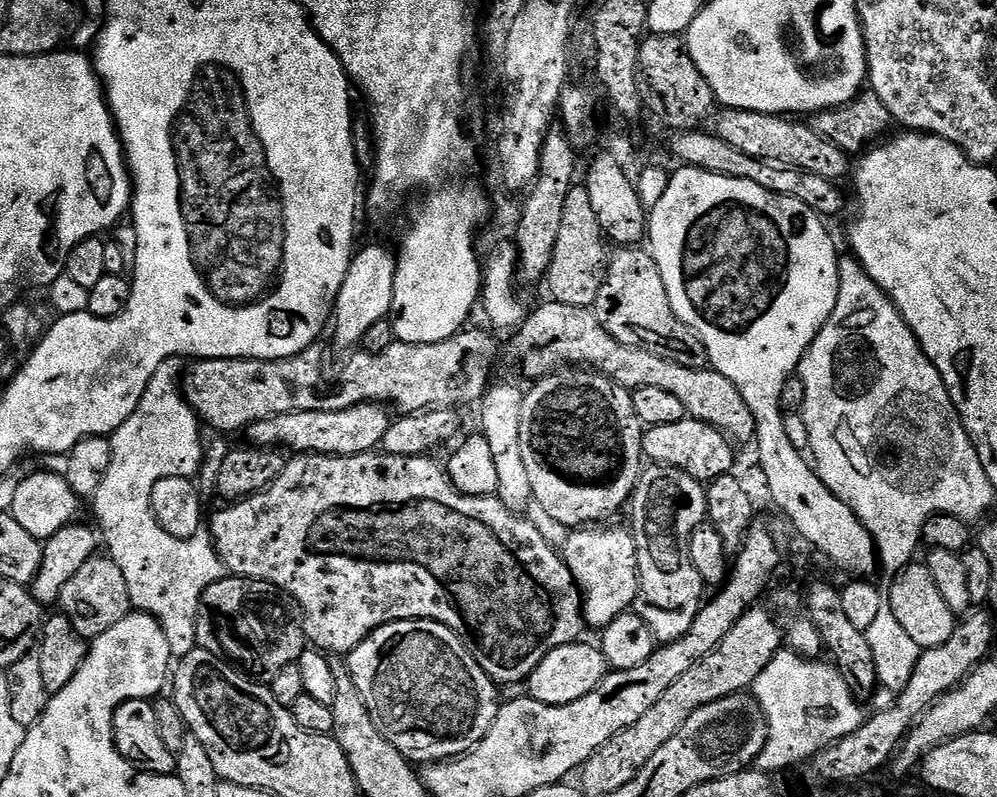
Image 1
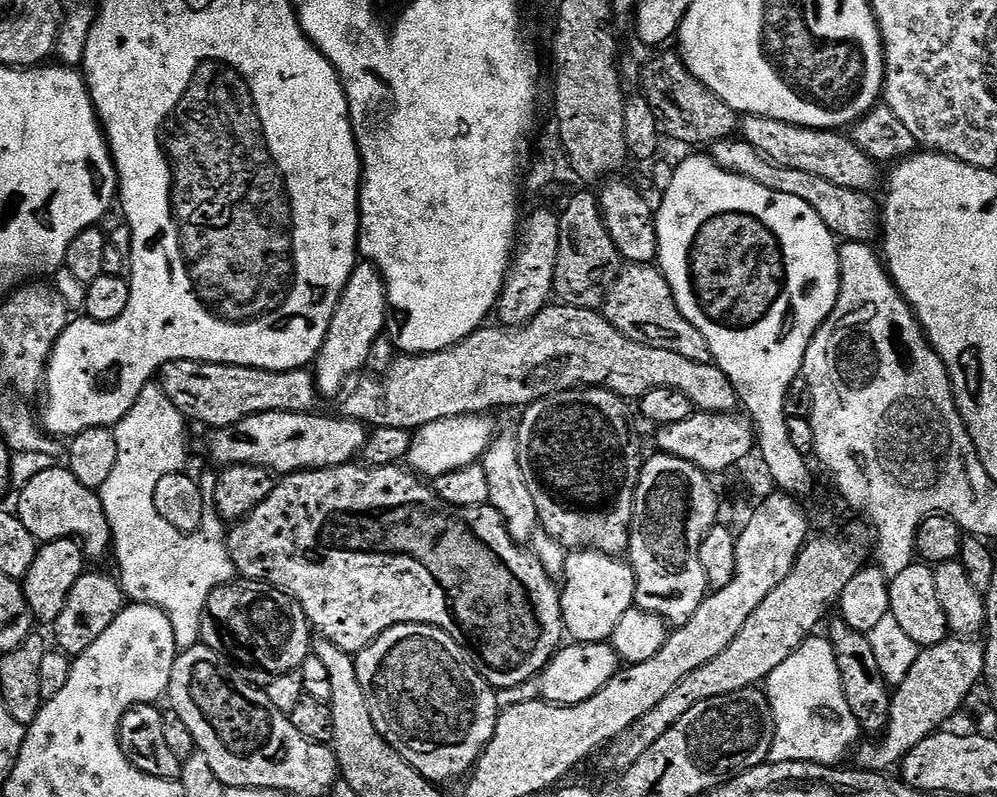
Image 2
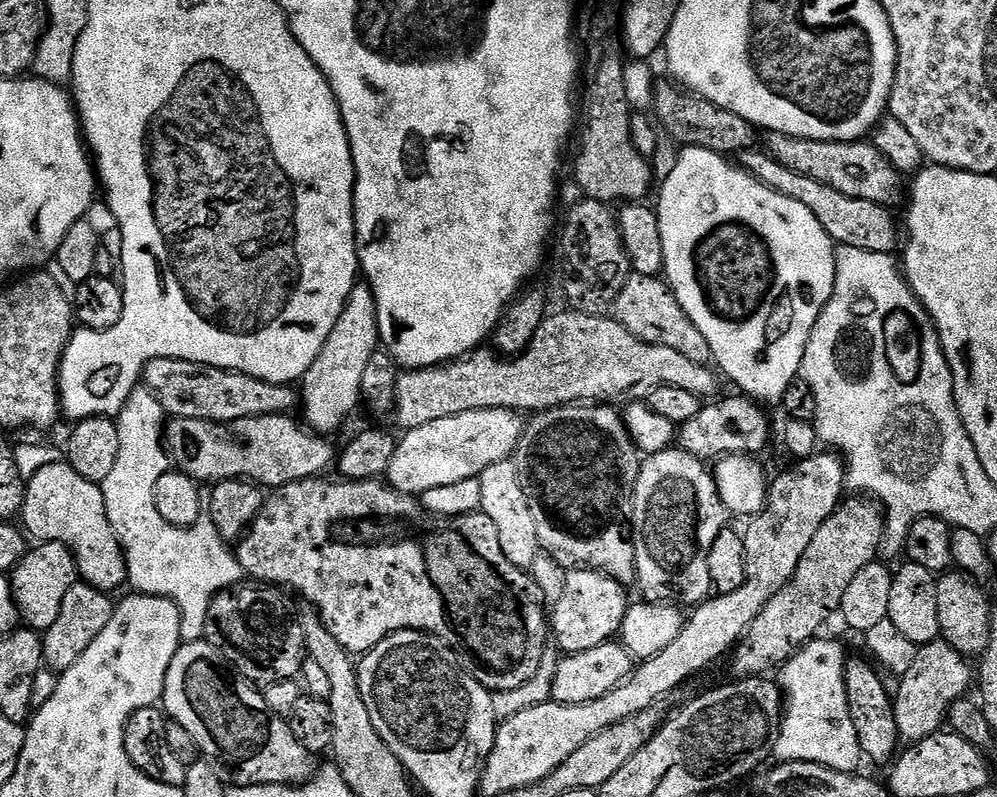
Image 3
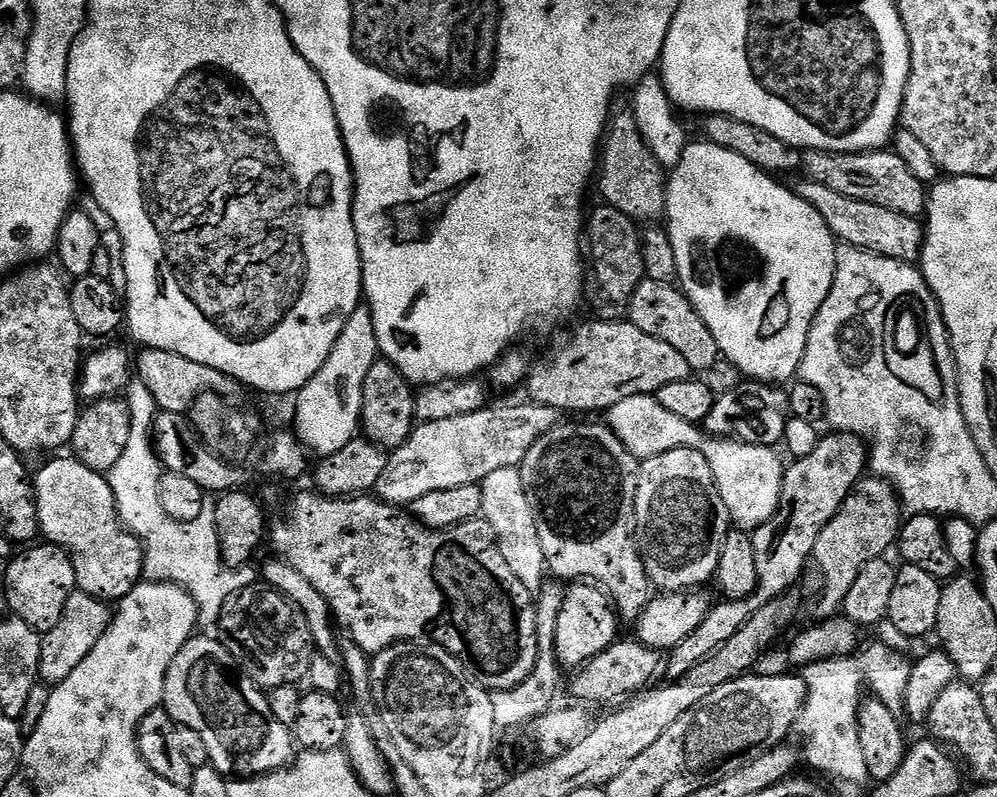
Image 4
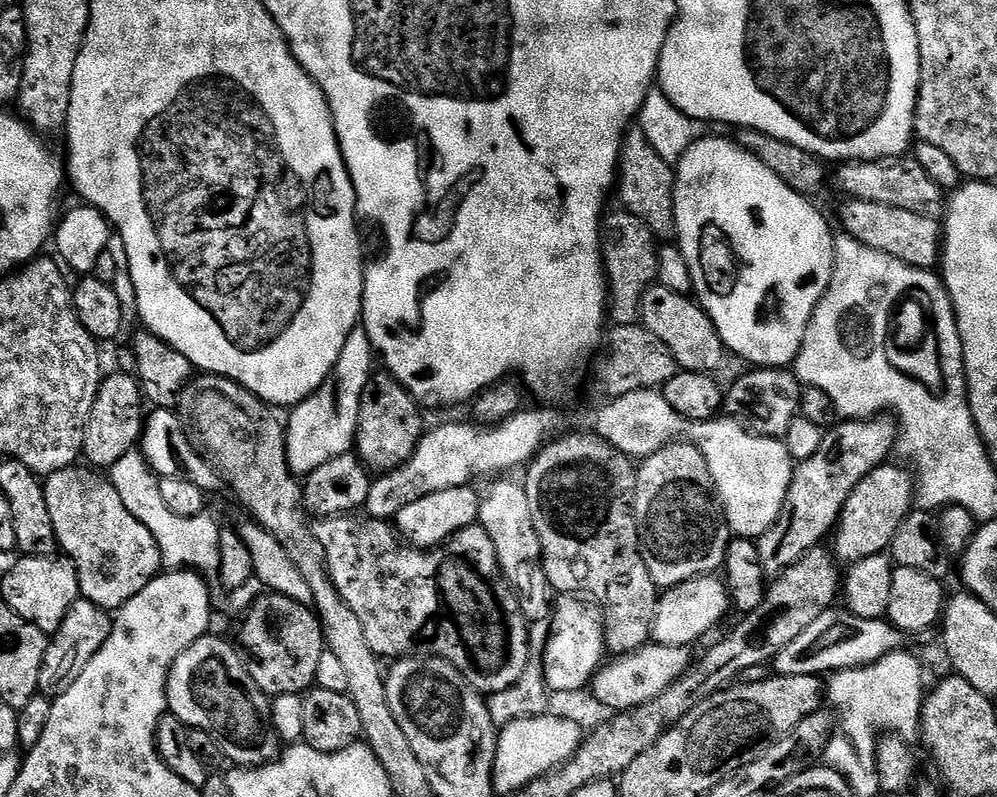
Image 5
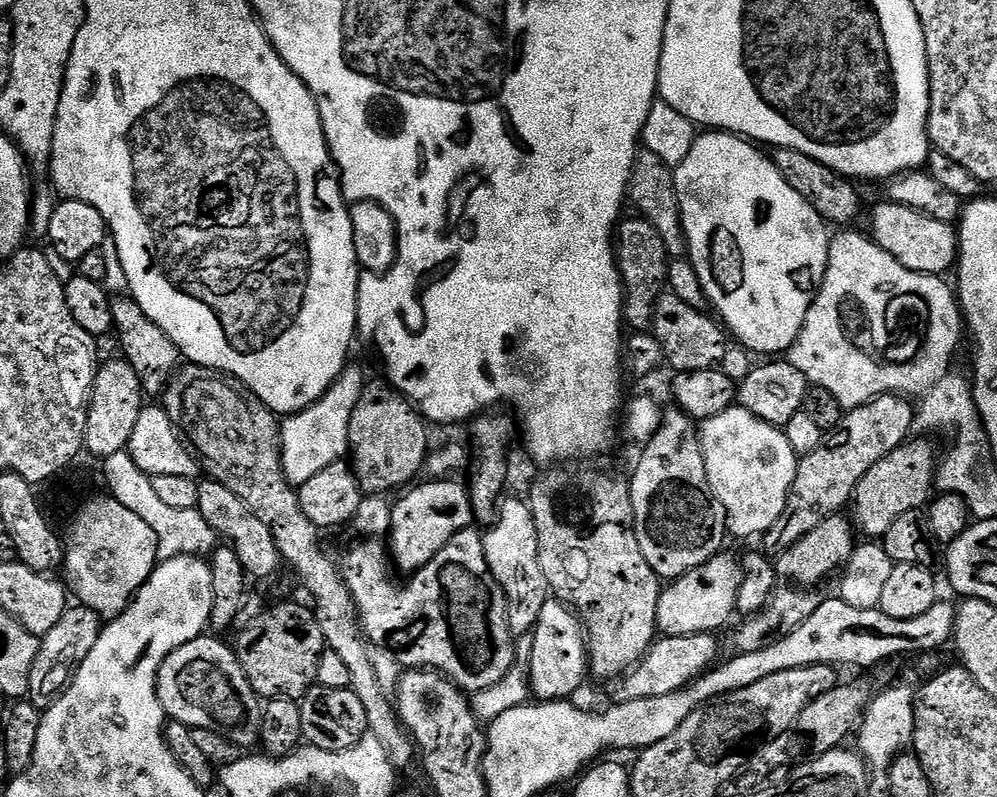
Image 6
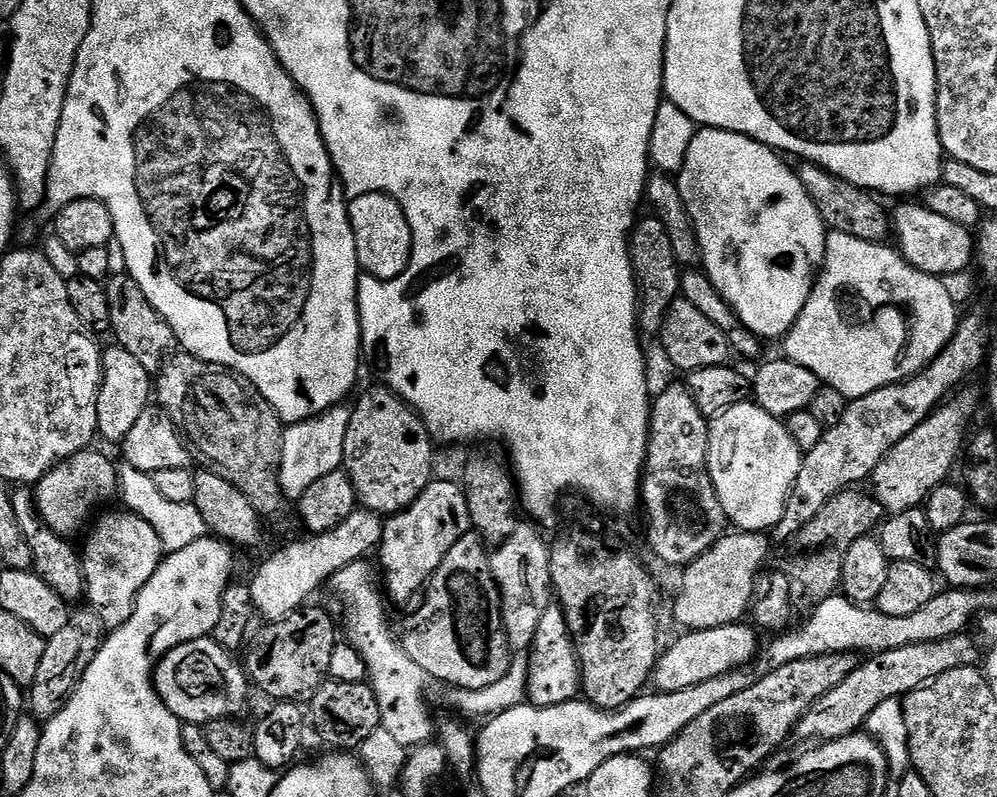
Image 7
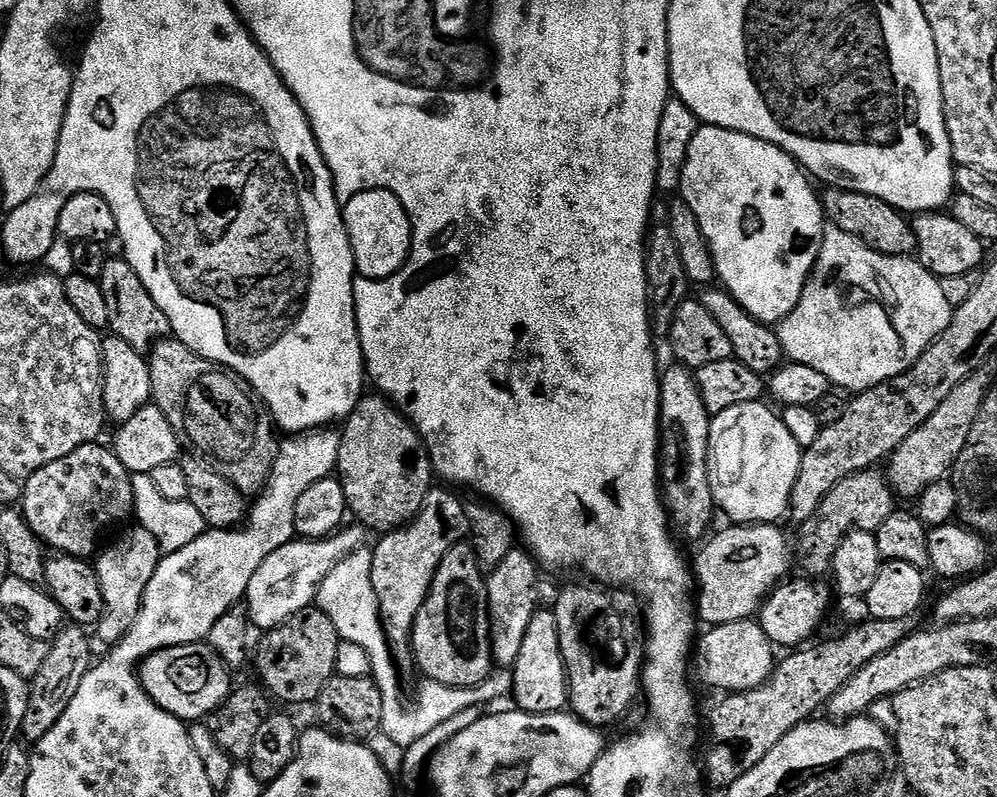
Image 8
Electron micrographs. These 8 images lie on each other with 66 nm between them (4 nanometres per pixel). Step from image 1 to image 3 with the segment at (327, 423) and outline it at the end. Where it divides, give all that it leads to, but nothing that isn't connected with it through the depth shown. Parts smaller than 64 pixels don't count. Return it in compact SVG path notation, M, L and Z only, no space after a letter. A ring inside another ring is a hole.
M288 414L275 416L251 416L239 421L240 440L231 436L229 429L223 424L214 424L210 420L195 420L181 416L169 419L164 430L164 443L168 450L171 463L179 471L188 475L201 486L221 484L227 480L251 480L268 490L286 486L290 482L310 480L325 475L328 467L335 465L338 460L338 448L331 444L327 435L314 432L299 419Z

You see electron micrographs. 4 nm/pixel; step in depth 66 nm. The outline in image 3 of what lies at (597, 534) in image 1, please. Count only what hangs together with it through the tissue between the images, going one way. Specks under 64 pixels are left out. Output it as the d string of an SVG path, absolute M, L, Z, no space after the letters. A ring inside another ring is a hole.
M572 570L565 578L562 598L550 612L550 632L554 644L561 653L571 654L582 650L594 650L594 646L609 643L619 633L630 599L625 585L609 576L591 570Z

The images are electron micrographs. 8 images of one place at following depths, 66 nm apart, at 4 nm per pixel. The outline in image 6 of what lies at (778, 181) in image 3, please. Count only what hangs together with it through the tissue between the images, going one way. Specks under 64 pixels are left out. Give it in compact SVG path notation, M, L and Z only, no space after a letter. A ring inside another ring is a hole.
M891 202L883 203L872 212L870 239L874 243L882 250L886 250L886 254L902 262L906 270L923 276L943 277L955 269L960 255L960 237L953 225L938 222L938 218L930 218L918 210L910 210L910 206Z

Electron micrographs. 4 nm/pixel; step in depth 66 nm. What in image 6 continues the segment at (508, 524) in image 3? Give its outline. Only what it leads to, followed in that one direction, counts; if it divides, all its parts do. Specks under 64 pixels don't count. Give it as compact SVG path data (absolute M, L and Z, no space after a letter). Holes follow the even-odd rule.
M505 499L496 515L495 524L483 533L486 562L508 599L510 630L515 637L531 632L542 614L542 606L550 599L546 574L542 574L542 562L538 562L538 530L534 526L534 514L523 499Z

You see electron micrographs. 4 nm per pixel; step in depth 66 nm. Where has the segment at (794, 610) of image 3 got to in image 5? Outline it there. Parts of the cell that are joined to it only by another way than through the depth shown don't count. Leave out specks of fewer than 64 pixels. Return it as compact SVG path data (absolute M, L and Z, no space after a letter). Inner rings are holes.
M892 463L879 464L862 478L862 482L858 482L858 486L854 486L850 498L846 498L834 529L834 555L841 565L851 566L862 558L887 553L892 547L894 534L898 534L898 526L902 526L909 512L913 511L916 499L913 473L899 463Z

